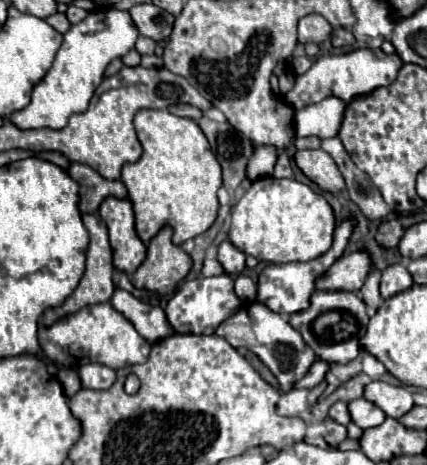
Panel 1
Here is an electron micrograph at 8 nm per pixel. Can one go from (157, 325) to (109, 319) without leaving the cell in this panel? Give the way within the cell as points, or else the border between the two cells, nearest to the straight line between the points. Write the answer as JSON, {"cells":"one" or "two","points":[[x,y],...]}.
{"cells":"two","points":[[110,302],[112,307],[122,313],[134,325],[136,331],[151,344]]}

